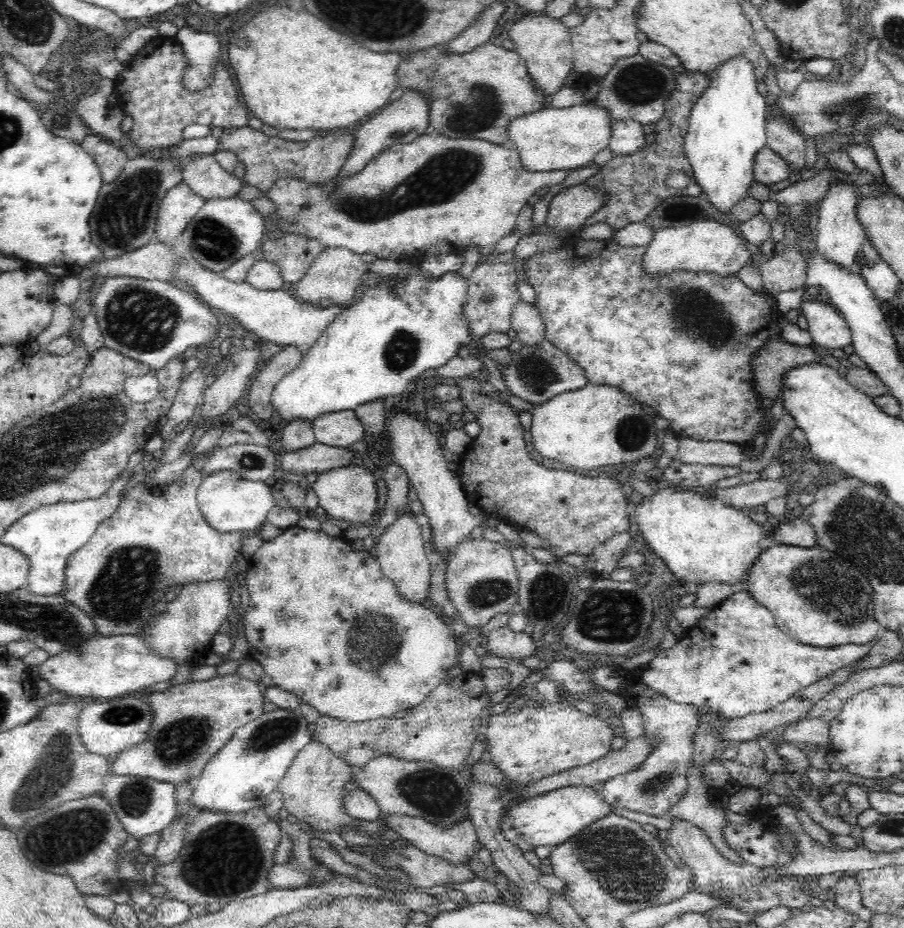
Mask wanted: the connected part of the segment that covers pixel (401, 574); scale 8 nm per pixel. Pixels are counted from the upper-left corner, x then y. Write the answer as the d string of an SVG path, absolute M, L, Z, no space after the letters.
M412 513L397 516L397 519L384 529L378 543L375 544L375 557L382 572L396 585L396 590L403 599L414 604L431 607L429 600L431 566L424 550L425 540L422 538L420 520L418 516L412 515Z

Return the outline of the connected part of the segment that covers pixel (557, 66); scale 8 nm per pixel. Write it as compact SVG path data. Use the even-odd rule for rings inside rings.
M530 14L511 23L507 38L512 40L514 50L526 61L532 83L546 97L546 104L550 104L551 96L564 87L564 79L573 69L574 53L568 27L560 19Z

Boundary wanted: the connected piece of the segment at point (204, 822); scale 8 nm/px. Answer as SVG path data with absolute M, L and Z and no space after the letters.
M264 806L249 808L236 814L222 811L202 811L188 828L184 844L178 856L168 864L152 866L151 883L166 888L168 898L179 900L194 906L206 906L219 903L221 906L232 901L261 895L270 890L268 873L274 866L274 852L282 837L279 822L271 820L264 811Z

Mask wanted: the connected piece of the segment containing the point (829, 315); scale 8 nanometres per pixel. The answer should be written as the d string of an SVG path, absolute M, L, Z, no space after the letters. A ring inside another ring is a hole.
M815 299L802 301L799 308L803 326L810 332L814 346L843 349L852 344L851 330L835 307Z

